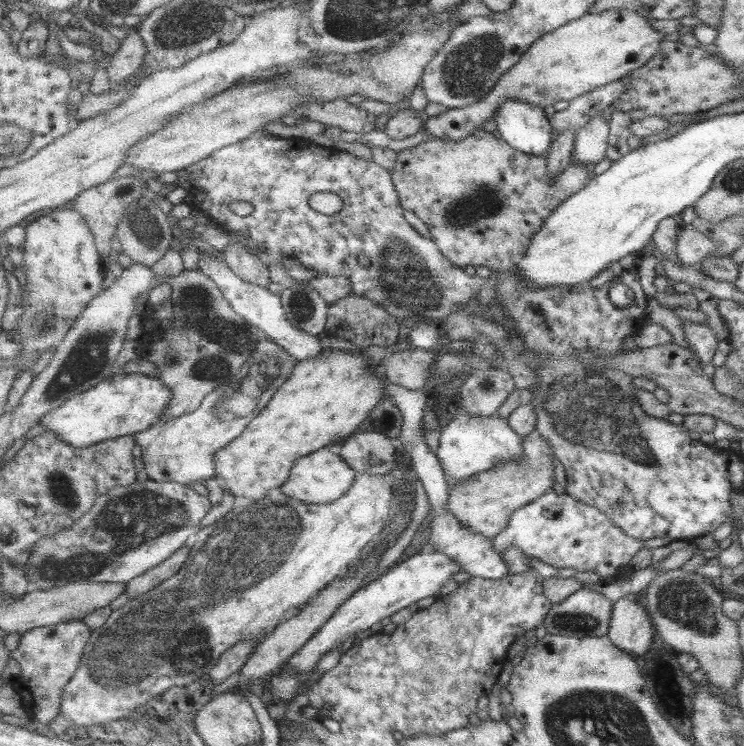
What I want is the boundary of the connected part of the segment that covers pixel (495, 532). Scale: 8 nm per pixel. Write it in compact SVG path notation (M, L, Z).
M536 432L523 438L525 457L523 460L503 462L488 473L475 474L464 486L452 485L449 505L459 519L475 532L488 538L498 536L507 529L512 515L530 501L553 490L553 463L550 461L551 444Z

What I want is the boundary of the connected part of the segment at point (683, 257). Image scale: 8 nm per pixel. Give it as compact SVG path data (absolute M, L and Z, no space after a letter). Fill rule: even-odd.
M685 223L677 233L675 249L681 264L698 265L713 254L713 250L717 249L717 242Z

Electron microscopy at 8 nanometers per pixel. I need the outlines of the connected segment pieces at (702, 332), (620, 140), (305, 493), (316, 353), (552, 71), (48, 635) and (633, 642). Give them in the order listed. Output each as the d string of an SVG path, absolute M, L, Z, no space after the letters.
M683 322L682 329L695 358L702 365L712 362L719 342L716 334L706 324L696 322Z
M615 110L609 122L609 137L605 152L605 158L616 162L620 157L628 154L628 138L633 134L630 132L629 124L636 118L630 118L627 112Z
M324 448L319 452L299 458L291 470L290 480L282 487L283 492L304 502L324 504L340 500L355 485L359 472L343 456L334 450Z
M202 255L200 264L200 271L210 275L218 283L219 288L223 291L225 298L231 303L231 306L240 315L243 315L248 320L248 323L260 328L268 338L283 346L284 349L288 349L288 353L292 358L296 358L299 361L316 360L316 358L322 358L326 354L326 350L330 350L328 347L324 348L324 344L320 341L320 336L314 336L302 331L290 323L282 297L278 296L278 294L274 294L268 288L244 280L233 271L233 268L226 260L220 261L211 257L204 259L204 255Z
M615 8L596 14L587 13L576 21L543 34L524 53L523 59L500 79L498 87L486 100L430 117L424 131L433 134L436 139L464 140L488 128L494 116L512 99L543 109L558 101L570 101L644 66L656 54L665 35L657 31L652 18L642 16L635 10Z
M82 620L38 627L22 634L19 647L12 653L21 666L21 675L12 679L12 684L22 694L32 720L49 727L60 716L65 688L81 667L92 635L93 630Z
M626 592L613 603L608 638L633 656L644 656L650 650L654 626L642 603Z

